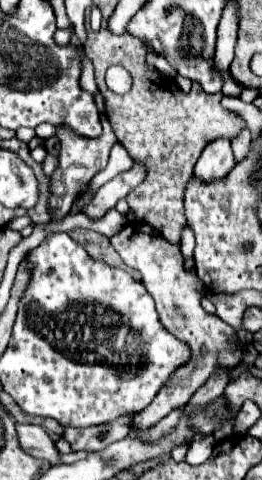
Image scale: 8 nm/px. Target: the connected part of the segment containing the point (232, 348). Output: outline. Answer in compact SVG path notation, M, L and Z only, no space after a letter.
M128 222L124 230L110 238L110 244L120 254L120 258L126 262L126 266L134 268L142 276L142 284L148 288L152 298L156 300L156 310L160 314L160 322L166 326L170 334L186 342L192 350L192 360L188 366L178 368L170 382L156 394L156 398L150 402L148 408L138 412L134 416L132 428L144 430L154 424L158 424L164 416L168 416L172 410L186 406L192 394L214 374L216 364L222 364L226 368L238 366L242 358L242 350L236 342L236 332L232 326L222 322L218 316L206 314L200 306L200 296L196 288L204 286L194 272L184 270L184 258L180 254L180 248L164 240L152 226L144 222Z

